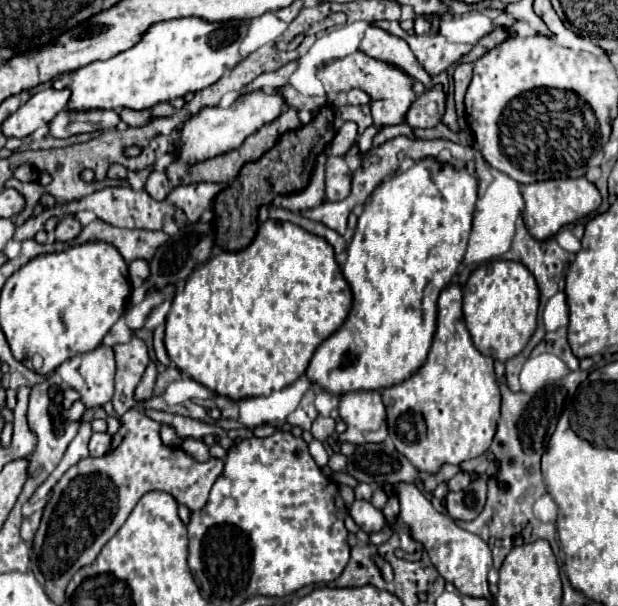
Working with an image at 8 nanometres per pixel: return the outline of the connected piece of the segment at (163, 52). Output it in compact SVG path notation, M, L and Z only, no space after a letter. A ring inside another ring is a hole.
M200 18L160 22L152 26L136 46L108 60L96 60L74 70L70 82L72 96L66 110L146 110L160 102L182 98L188 92L200 92L216 84L226 70L234 68L242 60L238 46L248 24L250 22L212 24Z

